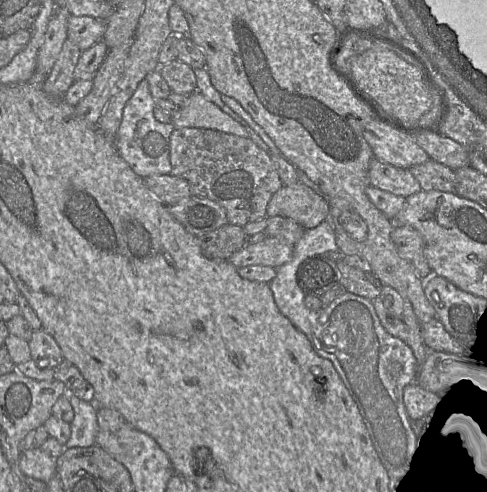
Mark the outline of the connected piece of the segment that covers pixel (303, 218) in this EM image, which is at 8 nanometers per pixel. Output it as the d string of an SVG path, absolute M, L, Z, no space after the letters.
M301 182L282 187L272 196L267 208L267 217L288 217L304 229L318 226L329 213L327 199Z

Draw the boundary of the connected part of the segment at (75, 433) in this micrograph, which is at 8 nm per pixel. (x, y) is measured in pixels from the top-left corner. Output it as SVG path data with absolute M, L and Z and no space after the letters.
M69 392L67 396L74 410L74 418L70 424L71 435L64 448L95 445L95 437L100 430L96 404L81 400L74 392Z

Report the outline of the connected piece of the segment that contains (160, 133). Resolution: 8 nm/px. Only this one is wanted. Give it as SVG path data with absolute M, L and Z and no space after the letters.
M144 78L123 109L114 145L119 155L140 177L167 175L171 173L170 136L175 129L172 122L159 122L154 116L155 100L152 97L148 81Z

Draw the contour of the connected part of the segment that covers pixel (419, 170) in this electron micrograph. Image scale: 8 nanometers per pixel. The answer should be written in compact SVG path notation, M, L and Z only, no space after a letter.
M428 161L409 169L420 184L421 190L455 192L455 171L437 161Z

